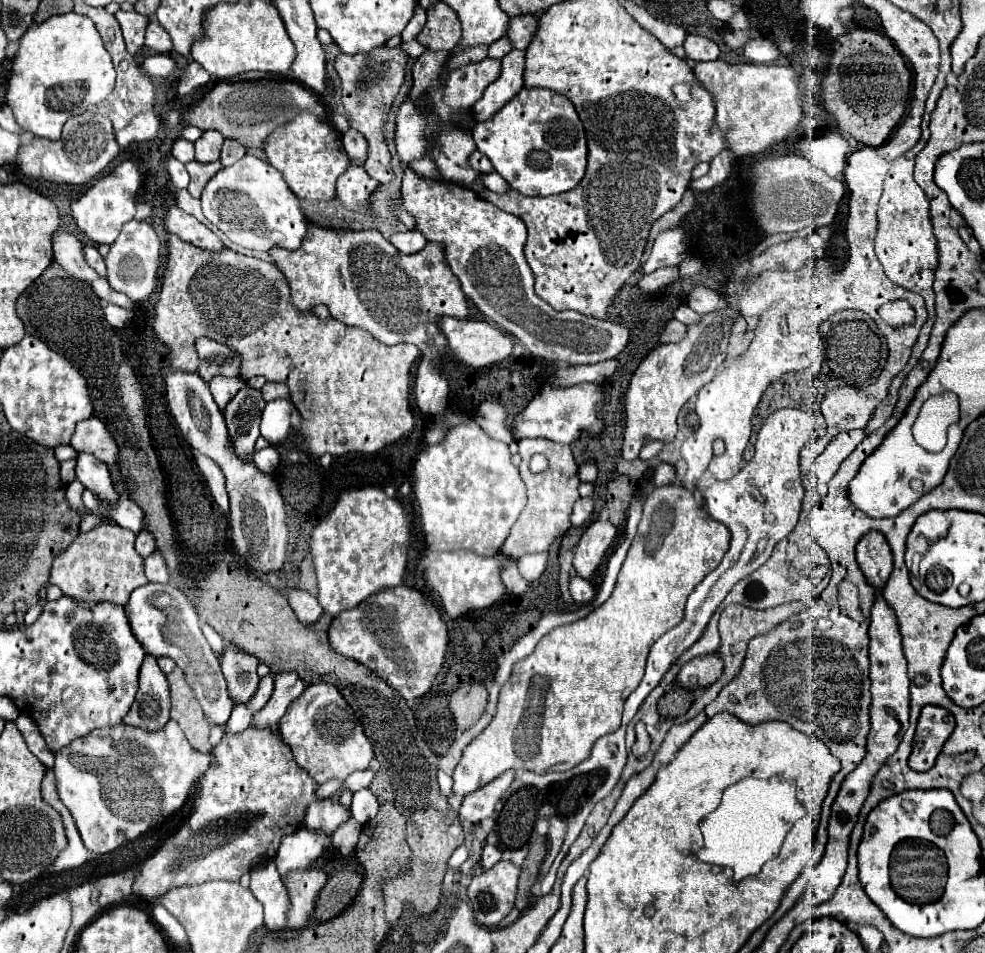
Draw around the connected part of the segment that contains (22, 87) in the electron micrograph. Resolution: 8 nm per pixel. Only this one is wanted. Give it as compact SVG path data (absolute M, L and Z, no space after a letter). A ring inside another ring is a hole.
M78 13L54 15L44 23L30 27L20 39L8 81L6 103L14 111L14 117L22 129L34 137L58 139L62 125L70 117L82 115L84 111L96 107L114 91L114 81L116 73L110 53L106 53L94 21ZM54 85L78 85L78 89L86 89L86 93L46 93L46 89L54 89Z

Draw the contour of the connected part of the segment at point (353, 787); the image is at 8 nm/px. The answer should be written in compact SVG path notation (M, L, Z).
M368 767L366 771L356 771L356 773L352 773L348 779L344 779L342 787L340 787L336 793L330 795L330 799L332 799L332 801L338 801L340 795L342 795L344 791L352 791L352 793L356 793L356 791L360 791L362 787L368 787L370 781L372 781L372 777L374 777L374 771L372 771L370 767Z

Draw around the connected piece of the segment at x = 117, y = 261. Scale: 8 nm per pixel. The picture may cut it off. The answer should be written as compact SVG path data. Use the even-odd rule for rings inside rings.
M128 221L120 231L118 239L110 245L108 255L104 257L108 267L108 281L112 289L128 295L134 303L146 299L156 287L156 273L158 273L158 259L160 259L160 239L152 225L146 221Z

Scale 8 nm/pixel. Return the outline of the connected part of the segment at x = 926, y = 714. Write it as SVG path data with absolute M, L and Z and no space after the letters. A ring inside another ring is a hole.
M926 705L918 719L918 729L914 735L912 755L908 759L908 765L914 771L928 771L942 745L954 731L954 715L938 705Z

